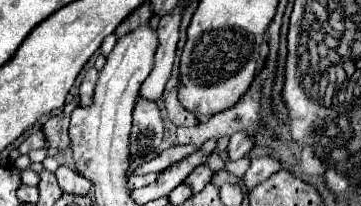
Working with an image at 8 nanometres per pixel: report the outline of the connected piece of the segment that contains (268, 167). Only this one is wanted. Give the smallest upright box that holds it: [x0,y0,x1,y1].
[244,155,280,189]

